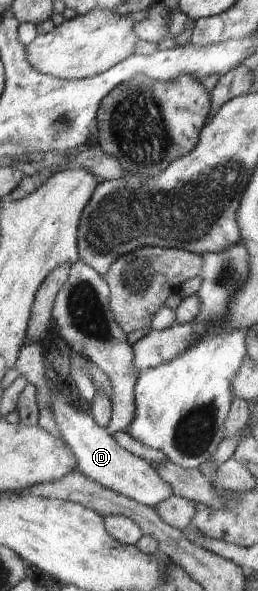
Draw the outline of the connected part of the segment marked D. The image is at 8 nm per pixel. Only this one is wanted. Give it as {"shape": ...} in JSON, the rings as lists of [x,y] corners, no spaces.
{"shape":[[[51,390],[51,399],[57,421],[62,431],[63,438],[74,449],[79,457],[79,468],[90,478],[97,480],[105,487],[114,492],[157,508],[158,505],[167,501],[176,494],[172,483],[169,483],[161,472],[148,459],[142,458],[129,450],[126,450],[118,439],[110,434],[108,428],[102,428],[91,412],[83,412],[72,406],[66,396],[59,394],[60,390]]]}

